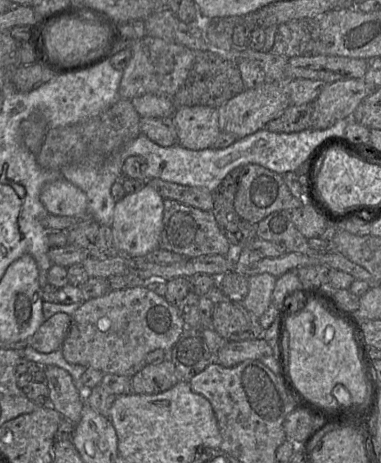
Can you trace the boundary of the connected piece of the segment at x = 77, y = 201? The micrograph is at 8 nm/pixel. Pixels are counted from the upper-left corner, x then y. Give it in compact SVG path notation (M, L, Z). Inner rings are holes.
M56 180L43 186L40 201L51 215L82 217L87 215L86 194L67 180Z

